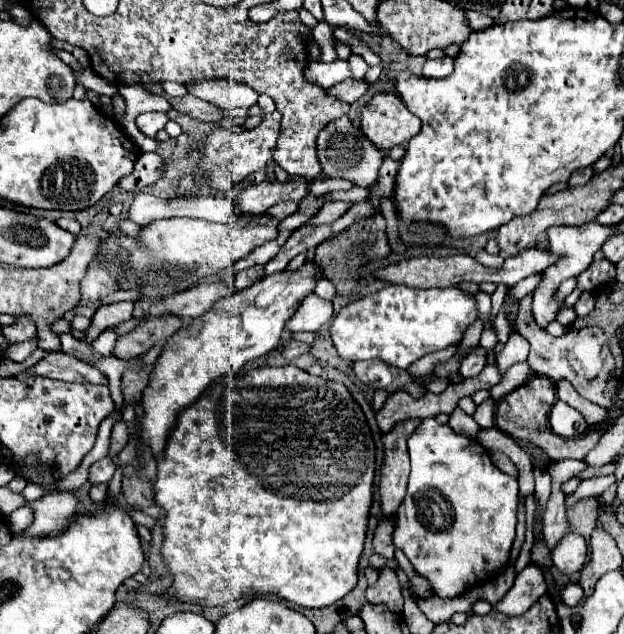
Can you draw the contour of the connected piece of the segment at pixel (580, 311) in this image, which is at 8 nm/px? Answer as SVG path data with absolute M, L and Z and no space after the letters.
M581 292L577 304L581 304L581 308L577 308L577 316L587 316L595 306L595 294L593 292Z

